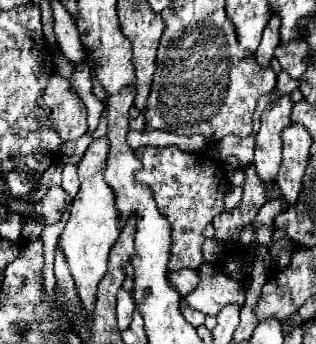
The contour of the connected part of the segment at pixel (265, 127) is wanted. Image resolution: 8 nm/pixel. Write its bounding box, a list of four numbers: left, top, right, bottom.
[255,96,293,190]

